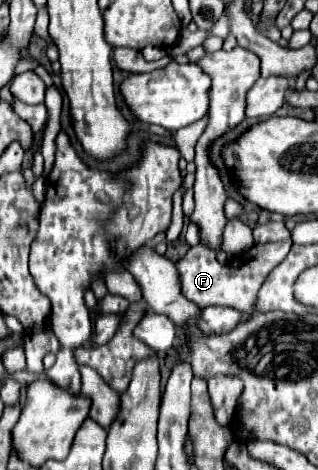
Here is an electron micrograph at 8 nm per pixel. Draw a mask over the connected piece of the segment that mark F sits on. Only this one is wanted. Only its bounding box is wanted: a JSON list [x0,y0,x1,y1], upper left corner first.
[176,240,292,312]

